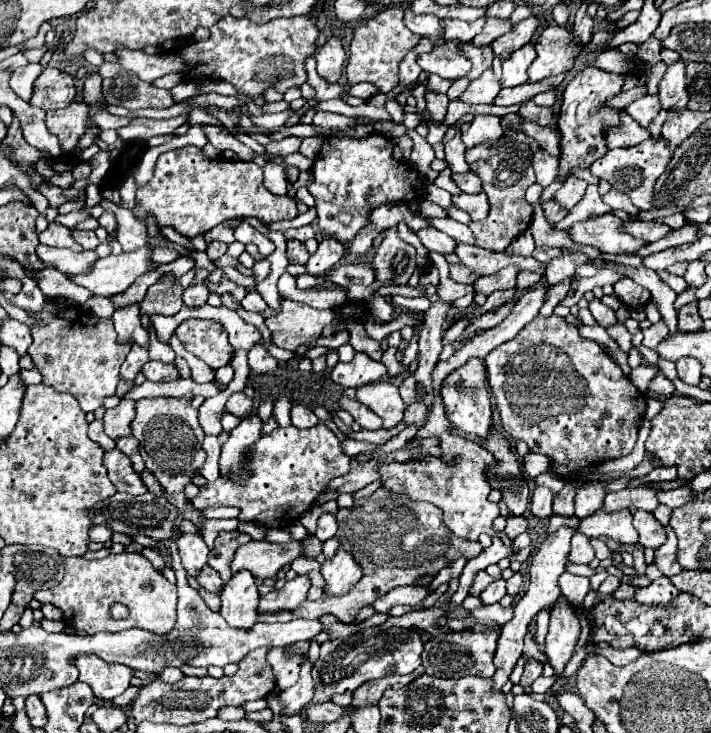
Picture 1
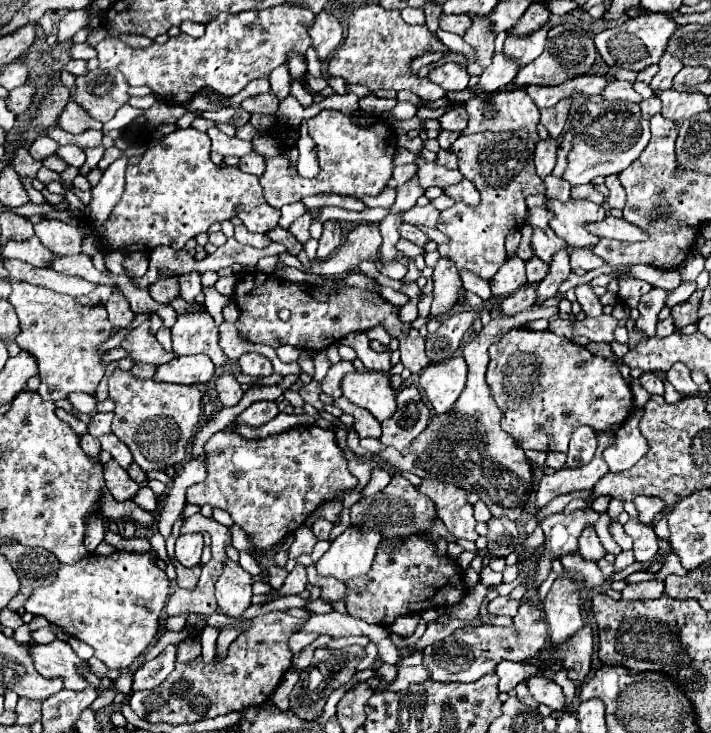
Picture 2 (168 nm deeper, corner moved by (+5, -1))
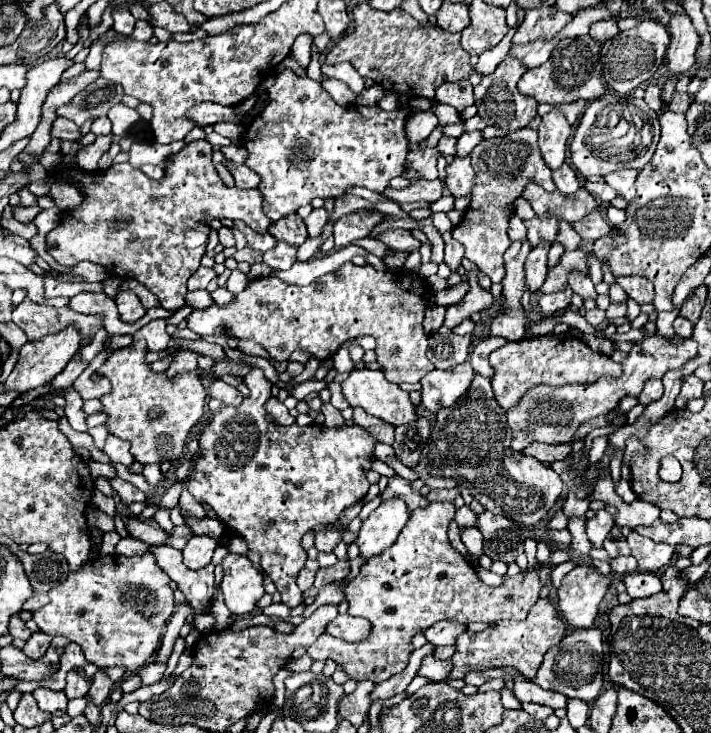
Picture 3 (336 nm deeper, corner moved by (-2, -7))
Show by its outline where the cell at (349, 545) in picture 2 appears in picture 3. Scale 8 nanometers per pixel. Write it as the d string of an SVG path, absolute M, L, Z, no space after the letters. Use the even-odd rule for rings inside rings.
M388 500L382 502L364 522L356 538L356 546L360 548L360 558L368 562L370 558L382 554L386 548L390 548L400 530L408 522L408 510L402 500Z

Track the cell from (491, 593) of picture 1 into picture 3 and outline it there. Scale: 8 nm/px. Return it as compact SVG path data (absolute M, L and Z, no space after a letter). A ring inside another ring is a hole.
M440 620L436 622L436 626L430 626L424 634L428 642L432 642L434 646L444 646L444 644L454 644L456 636L460 636L462 632L466 632L466 624L454 620Z

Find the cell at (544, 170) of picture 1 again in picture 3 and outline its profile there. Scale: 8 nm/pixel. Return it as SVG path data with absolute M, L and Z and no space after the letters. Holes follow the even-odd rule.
M554 108L550 114L542 116L542 124L538 128L538 146L550 170L556 170L566 162L570 136L572 136L572 126L566 122L562 112Z

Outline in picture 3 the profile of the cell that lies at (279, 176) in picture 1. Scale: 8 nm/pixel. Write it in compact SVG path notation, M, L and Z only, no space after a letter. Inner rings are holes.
M286 68L284 72L280 72L276 76L276 84L268 90L268 104L264 108L264 112L260 116L256 116L252 120L252 124L246 128L246 134L244 134L244 146L248 148L250 152L250 158L246 160L246 166L250 166L254 172L260 174L262 182L258 186L258 190L264 194L264 212L270 220L280 220L284 216L290 216L294 214L301 206L310 204L314 198L338 198L342 194L346 194L352 186L362 186L362 188L368 188L372 192L384 192L388 188L388 182L394 178L394 176L400 176L404 172L404 164L406 164L406 154L408 154L408 138L406 138L406 132L404 132L404 124L406 124L406 118L408 118L410 110L392 110L392 112L384 112L380 110L378 106L372 106L372 108L366 108L366 106L338 106L330 94L322 88L320 82L314 82L312 78L306 78L306 76L296 76L290 68Z

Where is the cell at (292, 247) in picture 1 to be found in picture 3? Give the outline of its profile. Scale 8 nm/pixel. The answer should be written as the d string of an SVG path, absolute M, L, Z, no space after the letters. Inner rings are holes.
M292 214L288 218L282 218L280 222L274 222L268 230L276 240L282 240L290 246L302 246L308 240L308 232L304 230L304 222L298 214Z

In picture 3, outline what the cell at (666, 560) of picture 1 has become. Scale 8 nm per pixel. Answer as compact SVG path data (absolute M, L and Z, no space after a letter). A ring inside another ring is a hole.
M624 464L621 468L621 480L616 485L615 491L627 503L631 503L637 498L630 484L630 469Z

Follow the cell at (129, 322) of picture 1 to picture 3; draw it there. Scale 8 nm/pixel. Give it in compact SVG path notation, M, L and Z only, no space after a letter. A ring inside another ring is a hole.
M124 290L116 296L116 306L118 306L118 314L120 314L120 320L122 322L136 322L140 320L144 314L146 314L146 308L140 304L138 296L130 290Z

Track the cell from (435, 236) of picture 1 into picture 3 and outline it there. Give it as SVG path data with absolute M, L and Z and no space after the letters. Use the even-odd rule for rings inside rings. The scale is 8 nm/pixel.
M386 230L384 234L378 236L378 240L382 240L386 246L400 252L414 252L420 250L422 246L422 242L416 240L410 230Z

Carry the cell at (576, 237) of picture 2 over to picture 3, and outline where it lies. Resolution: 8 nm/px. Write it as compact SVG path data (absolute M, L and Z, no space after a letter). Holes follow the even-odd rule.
M532 182L532 186L528 186L528 190L524 190L524 198L532 202L536 216L540 216L540 218L554 216L556 220L566 220L568 224L574 224L574 222L586 218L588 214L592 214L592 210L602 208L596 202L596 198L592 194L588 194L584 188L580 188L572 196L564 196L558 190L548 194L544 188L540 188Z

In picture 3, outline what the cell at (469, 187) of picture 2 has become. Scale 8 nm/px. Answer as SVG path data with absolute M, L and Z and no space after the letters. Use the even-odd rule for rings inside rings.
M454 158L452 164L446 166L446 186L452 192L454 198L462 198L462 196L470 196L472 194L472 186L474 186L474 178L476 172L470 166L470 158Z

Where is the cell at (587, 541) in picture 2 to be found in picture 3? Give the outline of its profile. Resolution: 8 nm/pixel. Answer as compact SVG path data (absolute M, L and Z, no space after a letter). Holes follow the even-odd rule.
M598 510L596 516L586 522L588 540L590 540L596 548L602 548L602 546L604 546L604 538L608 536L608 532L610 532L612 526L614 526L614 518L612 518L606 510Z

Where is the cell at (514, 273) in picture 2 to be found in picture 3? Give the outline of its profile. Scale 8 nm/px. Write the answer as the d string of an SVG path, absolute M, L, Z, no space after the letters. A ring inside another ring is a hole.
M542 242L538 248L534 248L528 254L524 270L526 270L526 286L528 286L530 292L538 292L540 286L544 284L544 278L546 278L546 272L548 272L548 266L546 266L548 248L550 248L550 244Z

